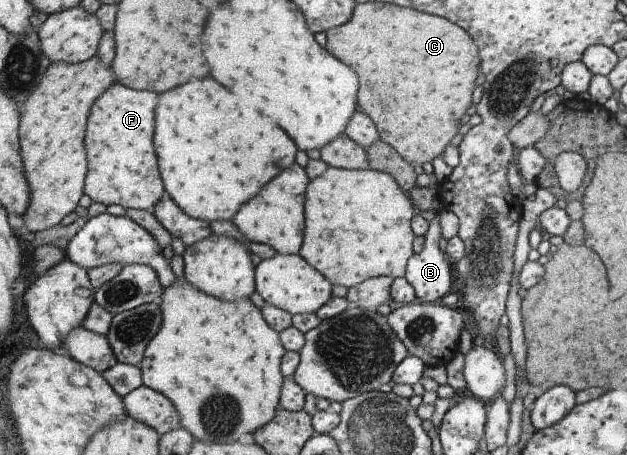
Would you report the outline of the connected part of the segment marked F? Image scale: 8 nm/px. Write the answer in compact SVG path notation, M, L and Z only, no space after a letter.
M113 83L103 93L103 100L95 104L95 112L90 112L84 134L84 147L89 160L89 172L85 180L85 194L93 202L105 205L121 204L126 209L145 209L152 211L165 192L165 181L162 179L161 169L154 143L155 107L157 94L147 90L131 90L127 85Z

